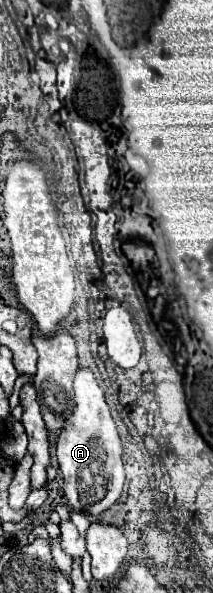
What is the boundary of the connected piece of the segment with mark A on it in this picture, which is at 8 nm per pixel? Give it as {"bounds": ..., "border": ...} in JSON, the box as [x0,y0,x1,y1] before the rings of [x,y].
{"bounds":[57,368,125,518],"border":[[[79,368],[75,374],[75,410],[67,426],[59,434],[57,460],[63,472],[63,490],[69,506],[77,512],[87,512],[99,518],[119,496],[125,484],[123,446],[115,428],[115,420],[105,402],[105,394],[89,368]]]}

